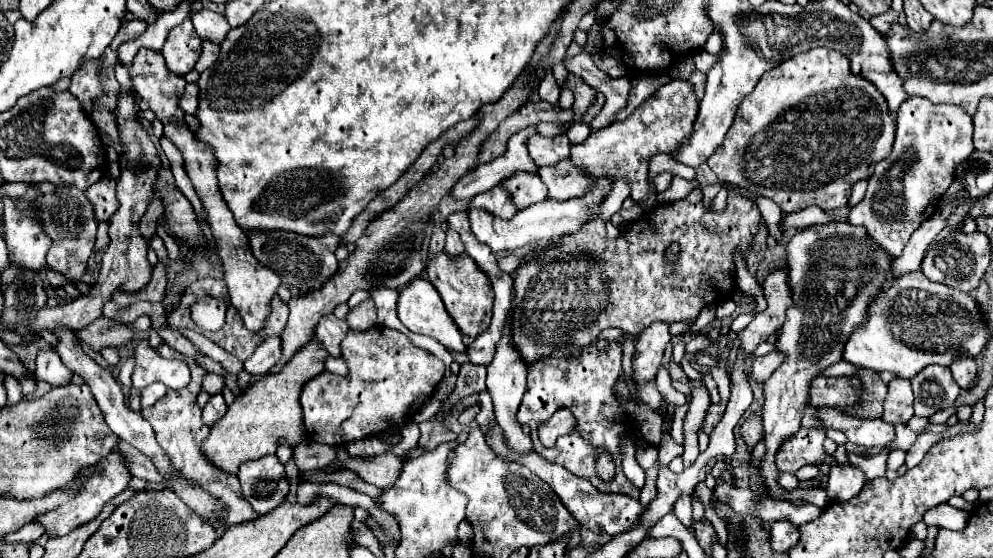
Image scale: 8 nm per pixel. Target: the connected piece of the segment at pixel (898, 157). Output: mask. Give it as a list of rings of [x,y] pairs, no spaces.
[[[910,97],[904,101],[896,115],[896,141],[892,155],[876,163],[866,197],[850,209],[848,221],[866,227],[866,233],[890,257],[898,257],[912,231],[920,227],[922,217],[928,219],[934,213],[934,203],[938,203],[952,185],[956,167],[972,155],[972,131],[972,117],[964,115],[960,107],[932,105],[922,97]]]

